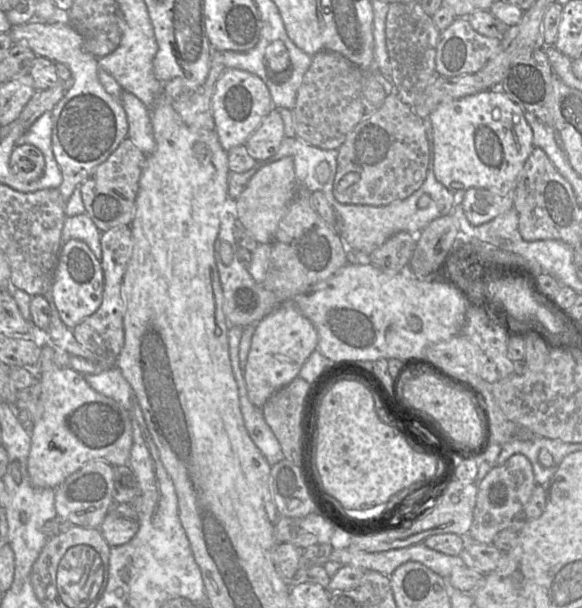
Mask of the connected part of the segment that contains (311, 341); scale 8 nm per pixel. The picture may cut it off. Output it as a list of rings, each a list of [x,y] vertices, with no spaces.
[[[293,301],[282,302],[274,311],[257,323],[252,336],[244,380],[249,400],[262,408],[279,389],[299,376],[309,356],[318,347],[318,334],[312,322],[296,307]]]

